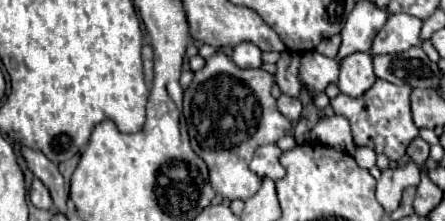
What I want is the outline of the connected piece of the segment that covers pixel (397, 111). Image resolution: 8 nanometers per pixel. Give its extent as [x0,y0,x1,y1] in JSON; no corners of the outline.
[331,79,419,161]

